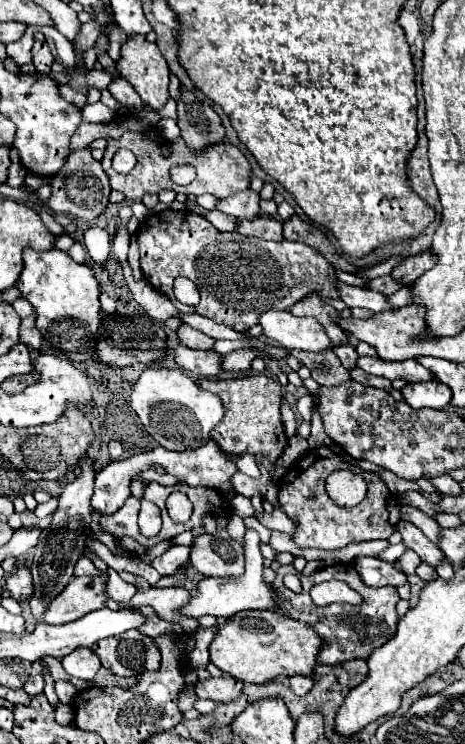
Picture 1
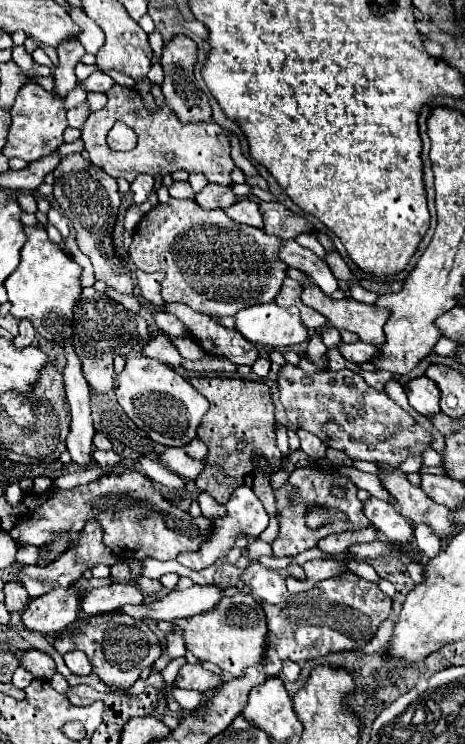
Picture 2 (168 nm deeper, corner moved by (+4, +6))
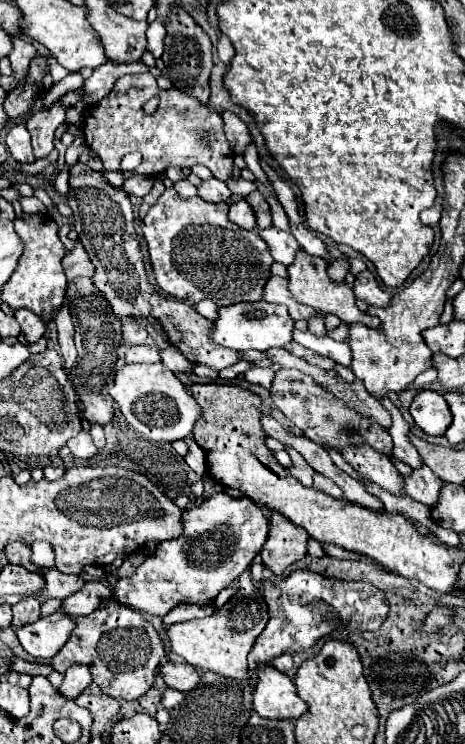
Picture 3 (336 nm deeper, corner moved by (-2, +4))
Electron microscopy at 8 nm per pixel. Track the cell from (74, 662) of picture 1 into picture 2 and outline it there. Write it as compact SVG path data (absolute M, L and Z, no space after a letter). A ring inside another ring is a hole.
M78 650L66 652L66 654L64 654L64 662L66 662L66 666L70 668L70 672L76 674L76 676L88 676L88 674L92 672L92 666L90 666L86 654L82 654L82 652L78 652Z

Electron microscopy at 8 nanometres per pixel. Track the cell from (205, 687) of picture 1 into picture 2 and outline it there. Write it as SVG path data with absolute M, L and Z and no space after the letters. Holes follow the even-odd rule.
M184 664L178 670L176 682L174 686L184 688L184 690L198 690L198 692L206 692L208 688L214 688L222 682L222 678L214 672L208 672L202 668L202 664Z

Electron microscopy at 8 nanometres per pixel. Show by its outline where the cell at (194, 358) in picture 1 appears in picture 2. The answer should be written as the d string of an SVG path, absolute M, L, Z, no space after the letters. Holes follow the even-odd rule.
M162 334L150 338L150 340L142 346L140 354L144 354L146 358L154 358L154 360L160 360L160 362L164 362L164 364L170 364L172 368L178 368L178 366L182 364L182 358L180 358L178 350L176 350L176 348L170 344L170 340L168 340L166 336L162 336Z

